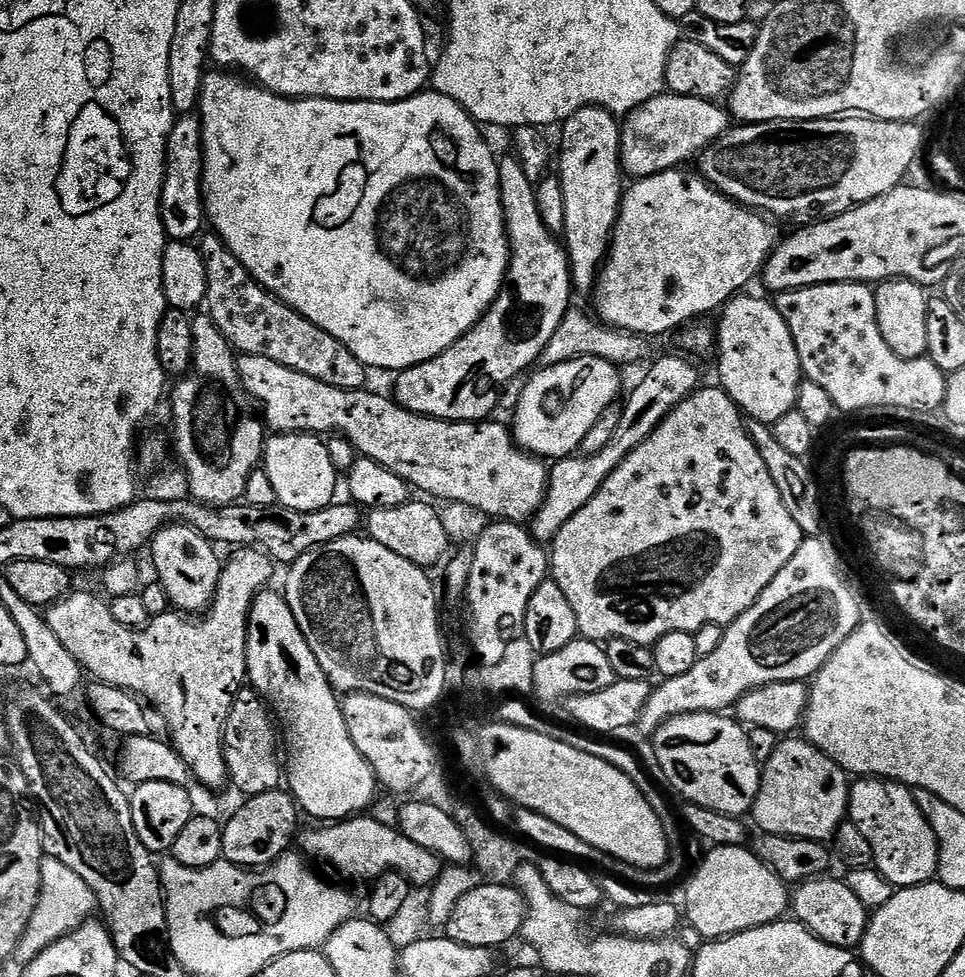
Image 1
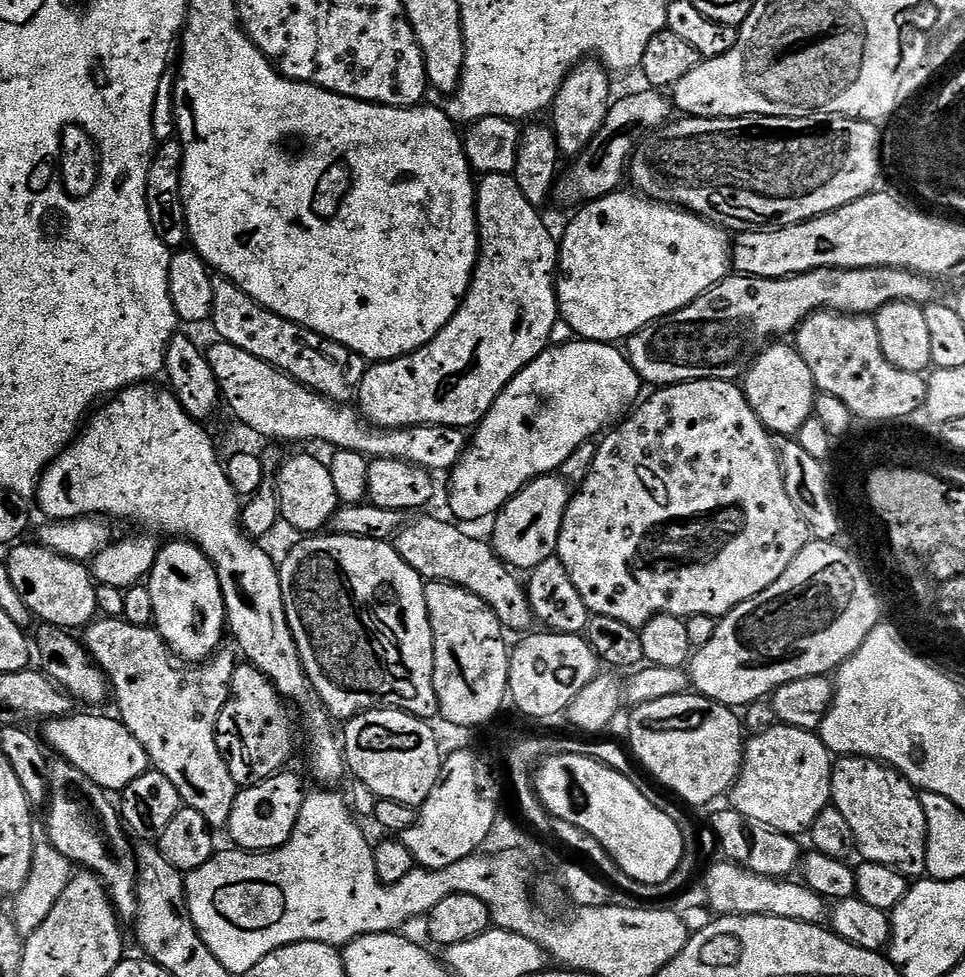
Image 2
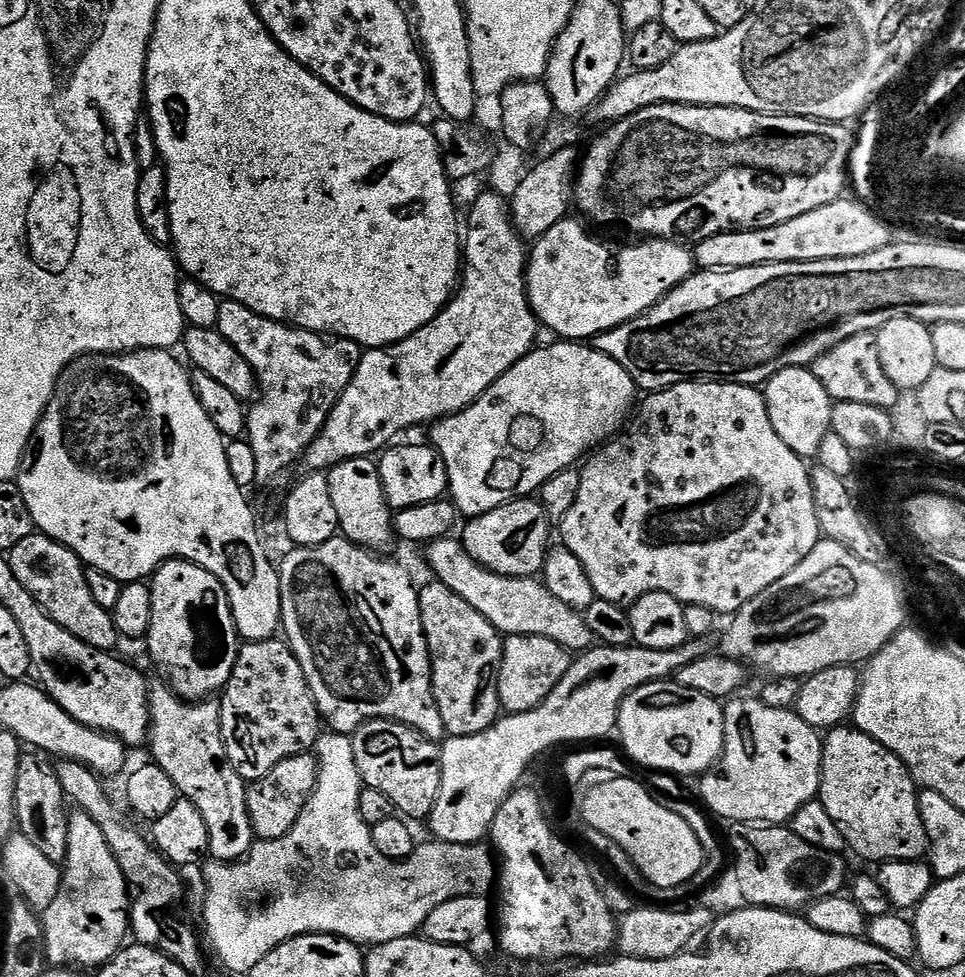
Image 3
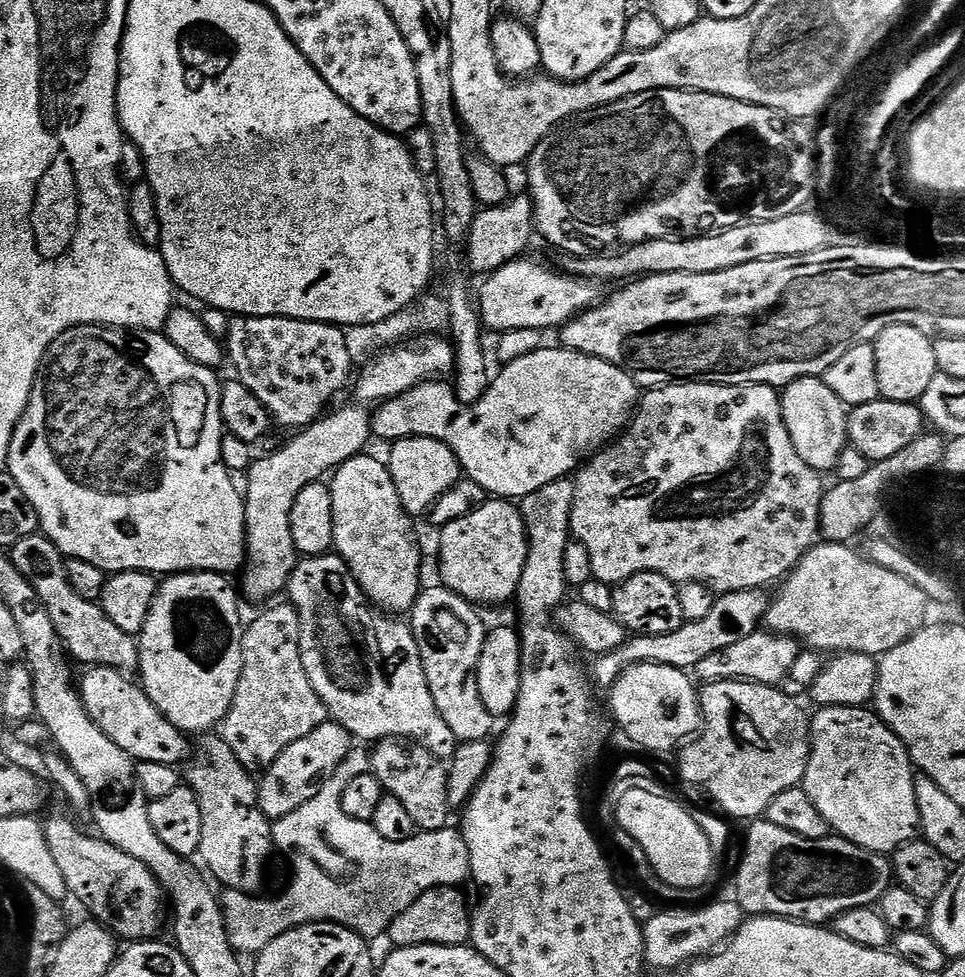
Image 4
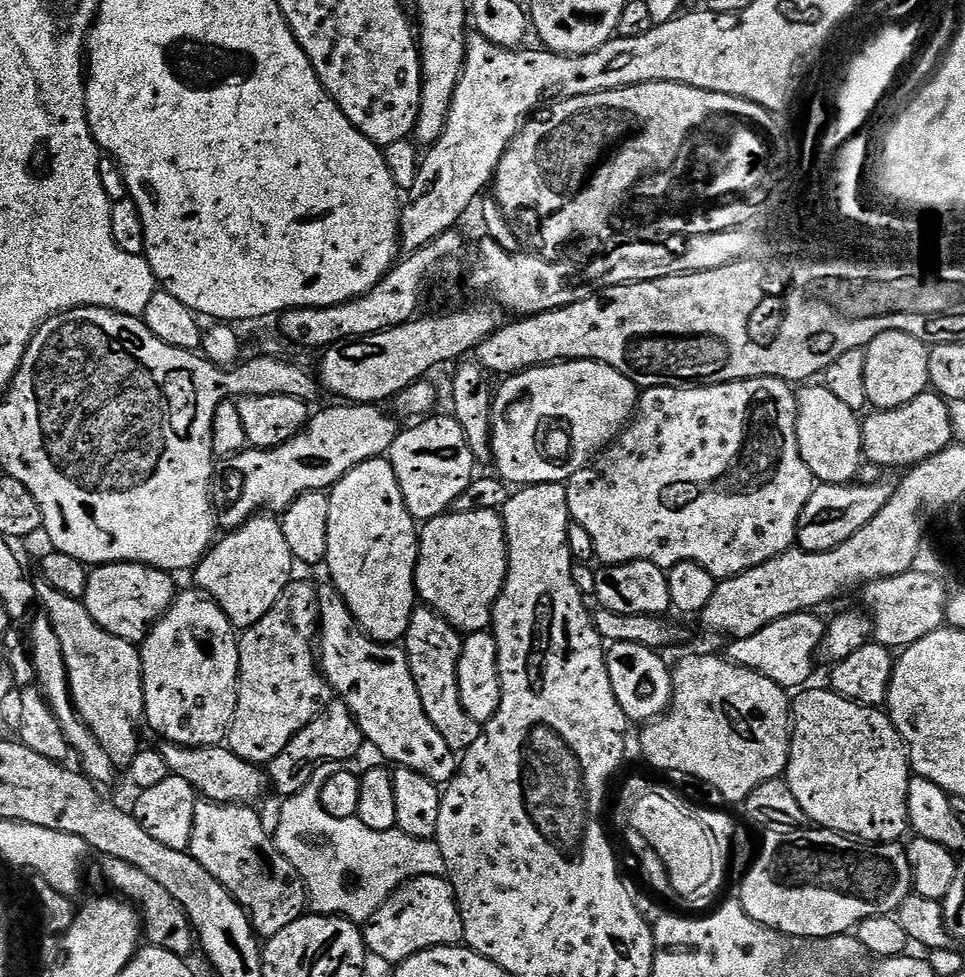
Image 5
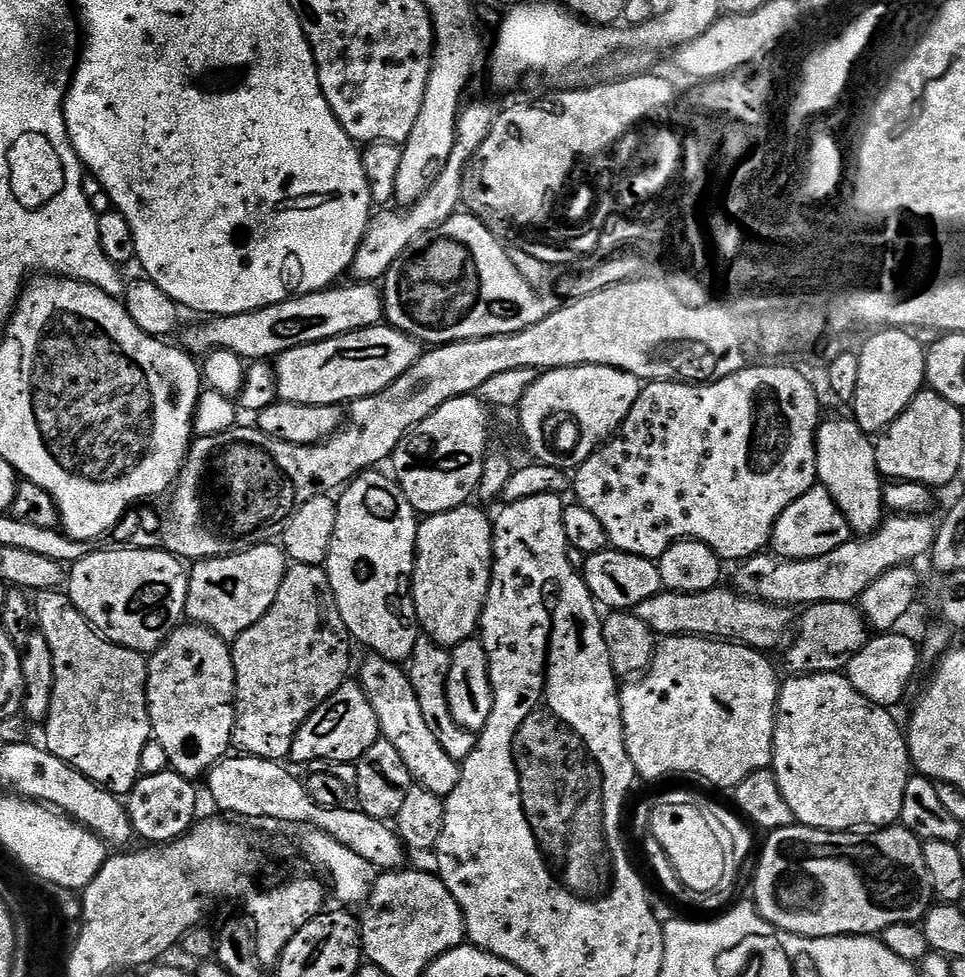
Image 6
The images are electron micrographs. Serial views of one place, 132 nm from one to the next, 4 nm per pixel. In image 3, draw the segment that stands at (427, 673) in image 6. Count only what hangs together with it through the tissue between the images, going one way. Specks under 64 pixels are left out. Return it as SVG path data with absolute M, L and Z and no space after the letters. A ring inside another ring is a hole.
M439 582L431 583L419 589L420 613L432 659L432 693L438 714L442 714L448 736L482 734L502 712L496 685L504 649L501 633L470 602L462 602L454 590Z

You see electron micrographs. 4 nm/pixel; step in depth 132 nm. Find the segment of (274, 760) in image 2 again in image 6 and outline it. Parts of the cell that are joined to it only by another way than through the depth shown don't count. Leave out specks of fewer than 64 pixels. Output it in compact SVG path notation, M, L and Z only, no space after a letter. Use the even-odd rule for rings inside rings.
M292 564L278 586L274 606L230 647L236 675L233 745L263 760L291 757L297 730L346 683L352 668L354 641L342 622L327 571L319 564Z

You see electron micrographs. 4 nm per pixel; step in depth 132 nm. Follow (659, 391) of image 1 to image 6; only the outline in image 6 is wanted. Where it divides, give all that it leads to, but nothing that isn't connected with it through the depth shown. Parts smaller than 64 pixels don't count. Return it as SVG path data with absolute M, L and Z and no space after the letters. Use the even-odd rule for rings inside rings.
M465 506L424 516L416 529L412 597L423 635L449 650L473 639L492 581L493 521L480 508Z

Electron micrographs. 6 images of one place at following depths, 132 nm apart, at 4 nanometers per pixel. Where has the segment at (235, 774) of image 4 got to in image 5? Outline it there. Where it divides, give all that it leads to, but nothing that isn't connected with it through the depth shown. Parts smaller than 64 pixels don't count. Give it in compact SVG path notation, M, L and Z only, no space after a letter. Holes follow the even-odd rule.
M197 799L196 809L194 810L194 834L190 838L188 851L192 853L192 857L194 857L199 864L206 866L206 870L210 870L210 874L214 874L214 878L218 878L218 882L222 882L222 886L226 886L228 893L230 893L230 895L245 908L248 915L251 916L253 928L256 929L261 937L267 938L278 934L282 930L286 930L286 926L290 926L290 922L294 922L305 915L306 909L309 907L308 887L305 886L304 880L300 877L299 870L293 866L291 859L278 847L277 841L276 844L272 841L273 833L270 831L270 828L270 833L268 833L268 828L264 825L263 818L255 812L256 810L255 807L246 804L215 804L213 800Z

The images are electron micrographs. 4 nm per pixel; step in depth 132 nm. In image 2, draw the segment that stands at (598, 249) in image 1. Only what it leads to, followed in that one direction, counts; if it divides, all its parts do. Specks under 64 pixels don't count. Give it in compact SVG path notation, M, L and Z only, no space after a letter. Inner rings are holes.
M585 58L572 67L572 73L562 82L550 109L550 124L556 133L556 146L565 157L579 156L606 122L608 109L614 100L611 78L609 69L599 59Z

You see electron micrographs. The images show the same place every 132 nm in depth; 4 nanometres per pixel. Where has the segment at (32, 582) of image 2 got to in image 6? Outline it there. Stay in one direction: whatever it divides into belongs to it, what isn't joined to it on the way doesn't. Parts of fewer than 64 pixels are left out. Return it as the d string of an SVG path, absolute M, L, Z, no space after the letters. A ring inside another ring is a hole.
M64 590L35 593L34 620L38 625L38 631L44 635L46 642L50 646L50 654L54 654L54 694L50 698L48 717L42 722L42 728L44 728L43 747L47 748L50 754L62 758L62 762L74 766L74 770L86 774L86 778L90 778L90 782L102 786L107 792L114 793L115 796L121 798L127 797L137 780L141 777L140 763L142 762L142 750L148 745L148 741L153 739L152 723L150 722L150 714L148 713L148 660L145 653L123 648L114 642L110 642L105 636L100 635L88 619L76 609L74 602L68 597L67 591Z

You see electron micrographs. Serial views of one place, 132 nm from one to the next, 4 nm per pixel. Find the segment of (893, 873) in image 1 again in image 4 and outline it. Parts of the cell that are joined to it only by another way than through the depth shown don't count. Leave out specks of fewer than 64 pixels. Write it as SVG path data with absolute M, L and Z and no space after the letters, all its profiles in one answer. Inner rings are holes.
M830 706L820 708L817 713L810 720L812 749L802 787L806 794L810 794L810 802L818 806L818 814L826 818L829 829L842 840L881 854L891 854L903 844L917 839L921 835L918 802L914 794L917 773L908 756L908 747L871 707Z

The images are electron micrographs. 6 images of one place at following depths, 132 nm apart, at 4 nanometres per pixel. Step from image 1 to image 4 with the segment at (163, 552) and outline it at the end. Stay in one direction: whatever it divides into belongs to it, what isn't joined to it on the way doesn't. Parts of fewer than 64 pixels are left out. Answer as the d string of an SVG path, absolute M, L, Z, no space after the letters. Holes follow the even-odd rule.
M177 572L161 579L144 629L138 633L139 683L150 702L154 702L165 718L185 734L208 734L219 729L238 690L242 674L242 638L246 624L240 621L241 597L238 592L236 597L228 580L231 579L219 572Z

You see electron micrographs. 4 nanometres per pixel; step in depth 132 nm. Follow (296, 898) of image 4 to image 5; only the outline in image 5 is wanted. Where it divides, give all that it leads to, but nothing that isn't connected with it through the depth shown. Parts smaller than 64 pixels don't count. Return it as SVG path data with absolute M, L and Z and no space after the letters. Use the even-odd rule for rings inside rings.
M314 775L306 790L287 797L281 803L284 805L280 808L280 821L275 831L284 835L283 851L290 857L308 887L308 902L312 912L321 916L343 916L353 922L366 922L406 881L415 876L429 875L435 869L432 867L438 864L438 852L432 846L418 846L418 841L405 832L370 830L370 826L362 826L362 822L355 816L334 818L334 814L326 814L320 801L321 783L321 777Z

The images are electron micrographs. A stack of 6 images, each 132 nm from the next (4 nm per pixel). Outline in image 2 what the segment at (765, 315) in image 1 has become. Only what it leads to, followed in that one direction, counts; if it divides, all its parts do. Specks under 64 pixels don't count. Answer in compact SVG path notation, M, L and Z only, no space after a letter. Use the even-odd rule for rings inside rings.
M776 342L765 347L752 361L748 371L744 373L742 387L754 414L758 414L765 428L776 436L795 437L802 430L803 424L814 416L818 389L806 362L802 362L802 358L791 343Z

